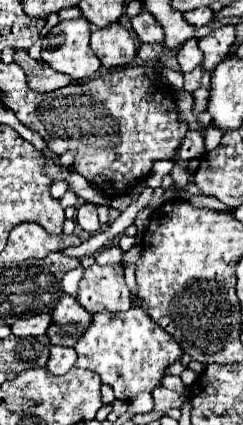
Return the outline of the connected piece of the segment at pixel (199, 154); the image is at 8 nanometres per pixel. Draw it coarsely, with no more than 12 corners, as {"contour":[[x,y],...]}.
{"contour":[[189,130],[181,148],[181,160],[205,156],[203,134]]}

